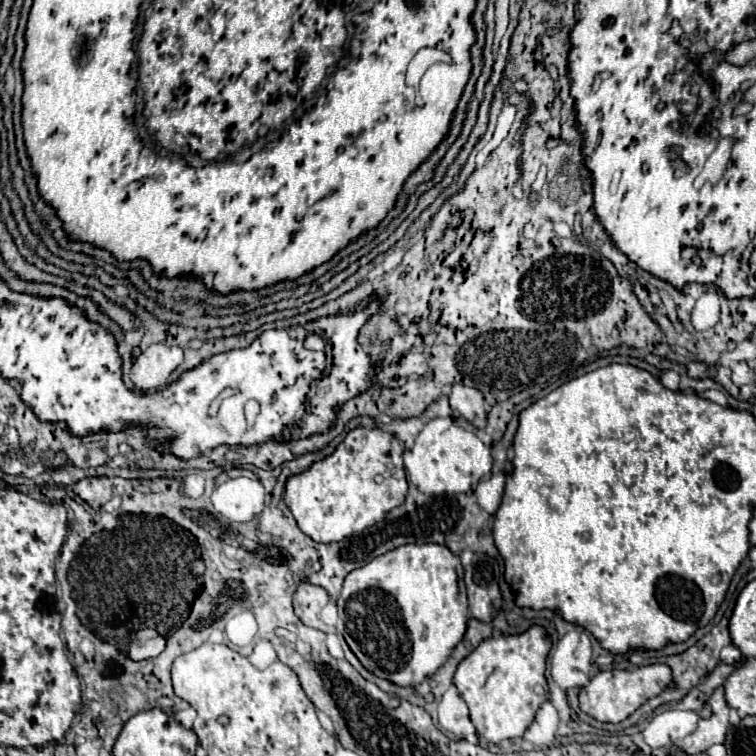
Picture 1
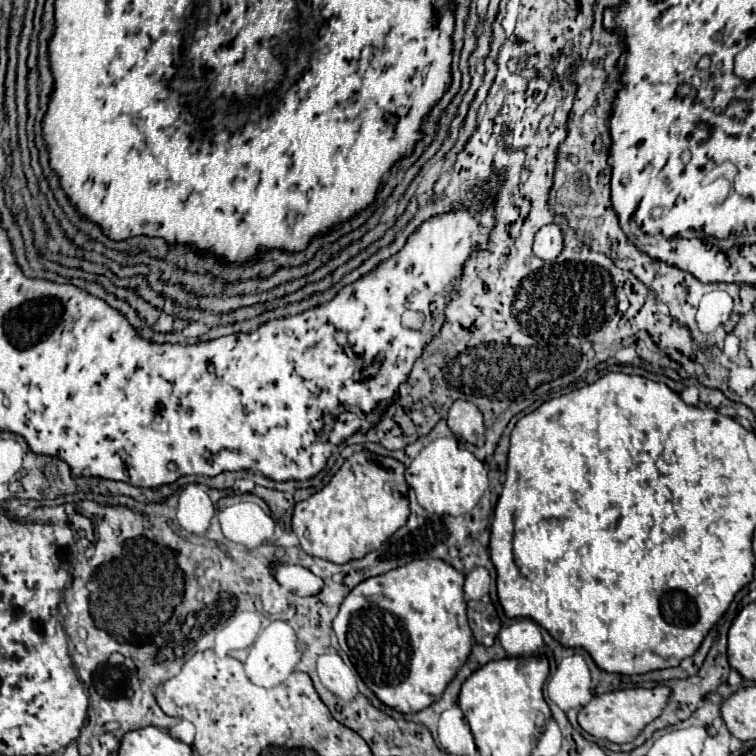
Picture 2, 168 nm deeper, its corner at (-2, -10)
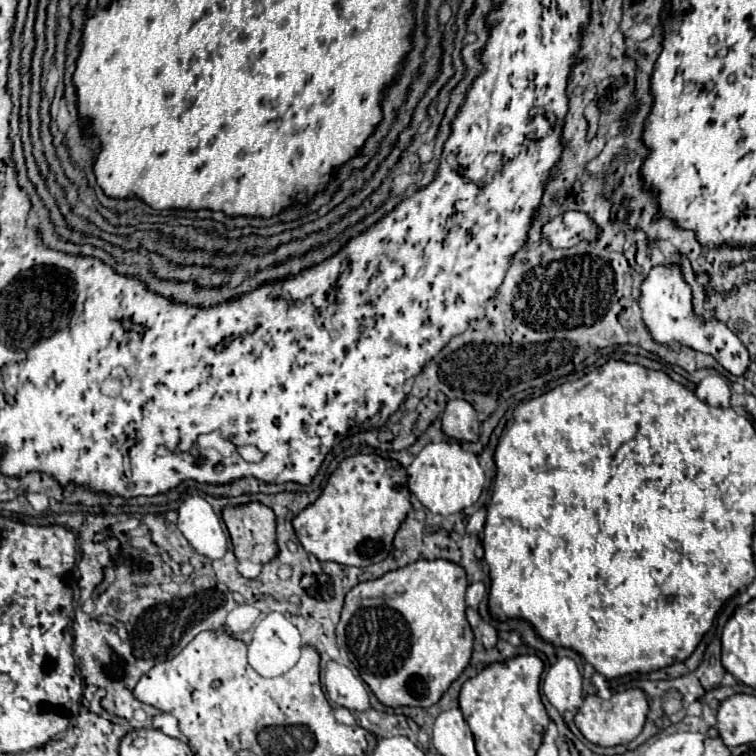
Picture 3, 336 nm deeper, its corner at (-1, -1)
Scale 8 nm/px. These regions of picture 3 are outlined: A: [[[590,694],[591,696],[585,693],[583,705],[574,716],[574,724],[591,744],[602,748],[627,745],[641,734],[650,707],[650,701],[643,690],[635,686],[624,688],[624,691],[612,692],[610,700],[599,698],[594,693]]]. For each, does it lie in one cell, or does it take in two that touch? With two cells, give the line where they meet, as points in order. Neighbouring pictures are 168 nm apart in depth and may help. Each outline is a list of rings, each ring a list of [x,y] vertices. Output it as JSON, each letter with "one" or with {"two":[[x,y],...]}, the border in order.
{"A":"one"}

